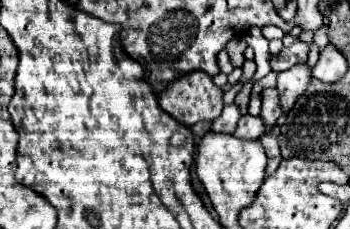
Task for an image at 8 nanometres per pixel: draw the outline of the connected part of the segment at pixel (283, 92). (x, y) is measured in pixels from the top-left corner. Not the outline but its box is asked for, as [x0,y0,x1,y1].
[277,62,311,112]

